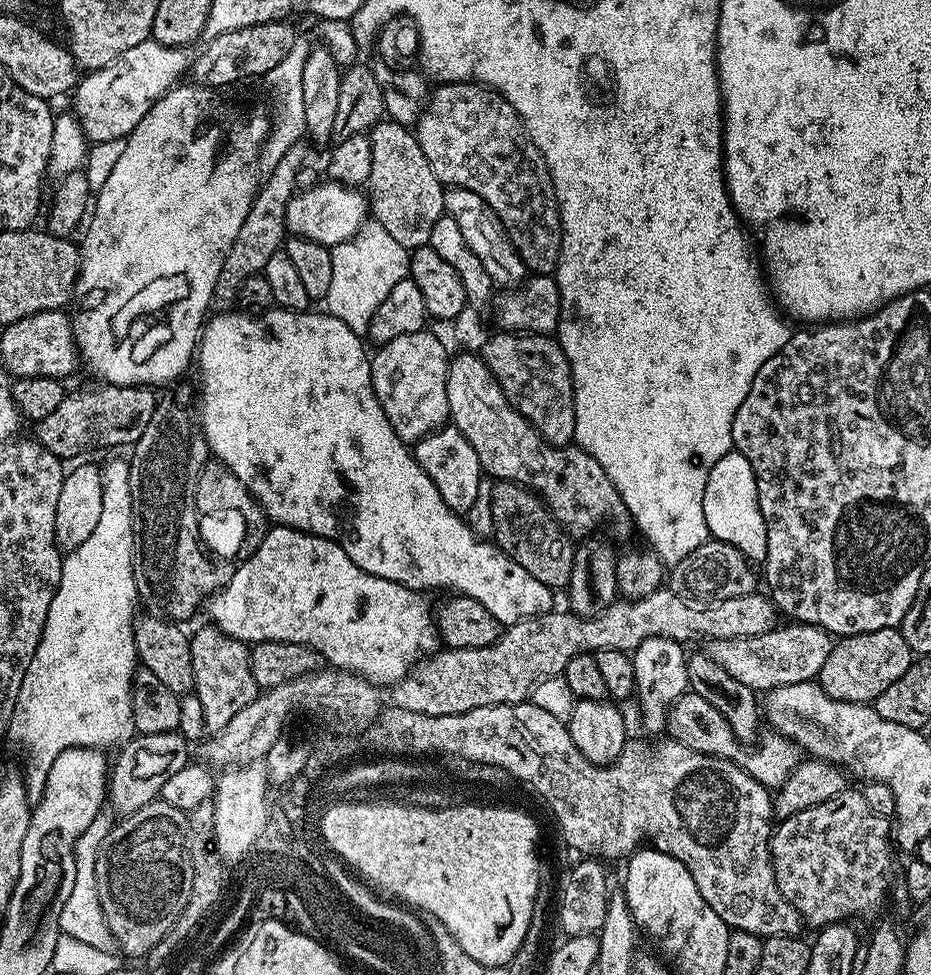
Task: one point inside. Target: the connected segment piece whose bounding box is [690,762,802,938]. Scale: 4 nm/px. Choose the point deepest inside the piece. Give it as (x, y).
(742, 890)

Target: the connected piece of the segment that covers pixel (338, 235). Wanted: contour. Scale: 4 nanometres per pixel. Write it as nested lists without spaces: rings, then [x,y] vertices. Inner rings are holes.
[[[317,182],[311,188],[297,191],[293,195],[292,201],[286,206],[284,226],[293,236],[301,236],[307,240],[331,246],[341,244],[343,240],[348,240],[364,224],[369,212],[370,205],[359,191],[335,182]]]

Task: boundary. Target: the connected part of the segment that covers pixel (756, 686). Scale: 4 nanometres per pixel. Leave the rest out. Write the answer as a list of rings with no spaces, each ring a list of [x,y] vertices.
[[[794,622],[790,628],[773,626],[766,634],[734,637],[730,639],[711,637],[704,646],[705,654],[728,674],[733,675],[753,690],[767,690],[799,680],[811,680],[819,677],[826,658],[830,658],[833,637],[823,628],[807,623]]]

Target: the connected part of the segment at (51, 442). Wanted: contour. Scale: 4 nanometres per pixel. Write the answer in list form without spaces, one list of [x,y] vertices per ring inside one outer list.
[[[110,384],[100,386],[97,392],[84,392],[81,396],[65,395],[62,406],[58,406],[54,414],[46,414],[46,418],[35,421],[39,447],[68,462],[71,456],[80,456],[87,448],[135,445],[158,407],[158,399],[152,392],[155,391],[146,386]]]

